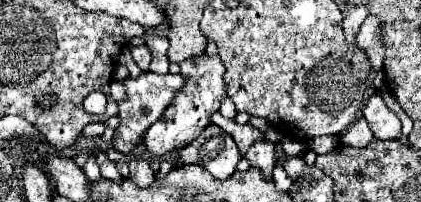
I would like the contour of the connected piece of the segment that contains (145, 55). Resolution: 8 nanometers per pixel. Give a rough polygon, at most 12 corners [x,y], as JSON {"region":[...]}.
{"region":[[147,45],[133,47],[131,55],[141,71],[149,69],[153,57]]}

